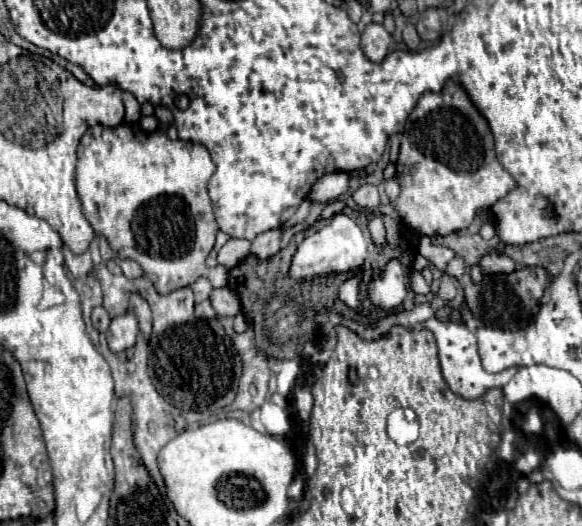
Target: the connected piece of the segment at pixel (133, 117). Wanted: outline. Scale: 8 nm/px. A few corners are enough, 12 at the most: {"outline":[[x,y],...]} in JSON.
{"outline":[[130,92],[124,94],[124,122],[140,120],[140,104]]}

